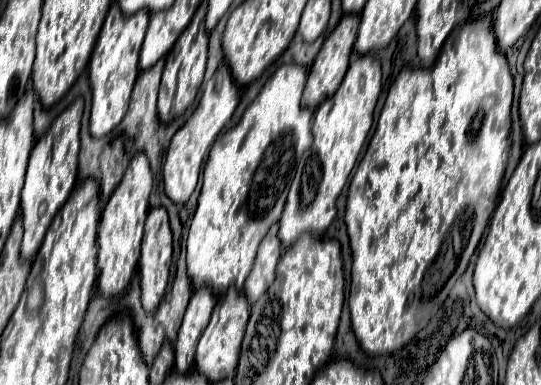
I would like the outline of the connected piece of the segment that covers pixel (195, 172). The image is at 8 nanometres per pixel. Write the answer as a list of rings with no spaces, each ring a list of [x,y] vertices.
[[[220,64],[214,78],[206,84],[198,108],[194,110],[190,120],[174,134],[170,148],[168,148],[168,154],[166,154],[164,190],[176,204],[184,204],[190,198],[190,194],[194,192],[194,188],[198,184],[198,176],[200,176],[204,156],[208,154],[208,150],[212,148],[212,144],[220,136],[222,128],[232,118],[236,106],[238,106],[238,86],[232,80],[228,64]]]

